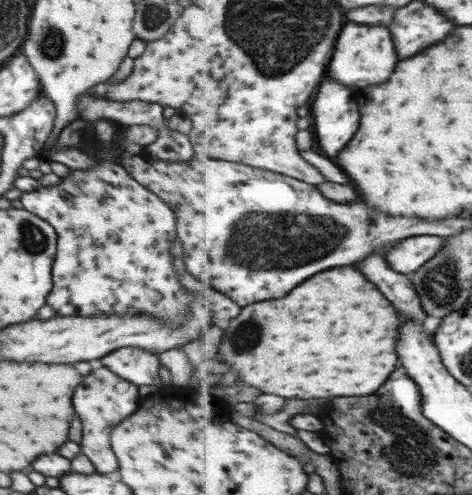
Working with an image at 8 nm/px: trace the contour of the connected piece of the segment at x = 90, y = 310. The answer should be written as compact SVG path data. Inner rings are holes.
M111 160L109 162L97 162L93 166L93 170L71 170L67 176L61 178L61 182L57 184L57 188L59 188L61 196L55 196L55 200L53 200L53 196L49 196L47 190L41 190L41 188L37 188L33 192L23 192L19 196L19 202L23 204L22 209L27 210L27 212L33 212L35 216L47 222L49 226L53 226L56 235L56 251L53 257L53 266L51 266L53 288L51 288L51 292L49 292L49 296L45 300L45 304L55 310L56 316L97 316L98 314L107 316L112 312L116 312L116 314L144 312L149 316L156 316L157 320L162 320L162 322L166 322L167 324L182 324L186 315L186 308L189 308L190 296L187 294L187 280L181 280L183 284L179 284L173 265L171 265L172 256L170 255L170 248L172 248L172 242L178 240L175 220L173 220L173 211L157 195L140 186L135 182L134 178L130 178L129 174L117 164L117 161L113 161L113 164L111 164ZM47 196L49 196L51 208L55 204L55 210L57 210L57 206L61 204L63 208L59 206L59 210L63 210L63 212L47 212Z

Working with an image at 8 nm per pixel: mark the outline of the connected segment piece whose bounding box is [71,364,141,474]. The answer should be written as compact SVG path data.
M97 364L97 368L83 378L83 382L73 390L73 410L81 422L81 454L89 458L95 473L104 474L118 470L118 462L109 444L109 434L121 420L137 410L141 396L138 387L131 382L119 378L108 368Z

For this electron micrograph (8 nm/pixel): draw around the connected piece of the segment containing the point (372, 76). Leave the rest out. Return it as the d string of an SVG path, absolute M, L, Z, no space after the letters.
M349 22L347 26L344 26L344 31L340 32L332 56L333 64L329 66L331 78L337 79L341 84L353 90L387 82L399 64L399 56L397 56L395 42L389 28L355 24L355 22Z

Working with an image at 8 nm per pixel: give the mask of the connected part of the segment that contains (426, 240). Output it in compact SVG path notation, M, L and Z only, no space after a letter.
M413 236L409 240L401 240L387 254L387 262L393 270L403 274L415 272L424 266L444 247L443 236Z

